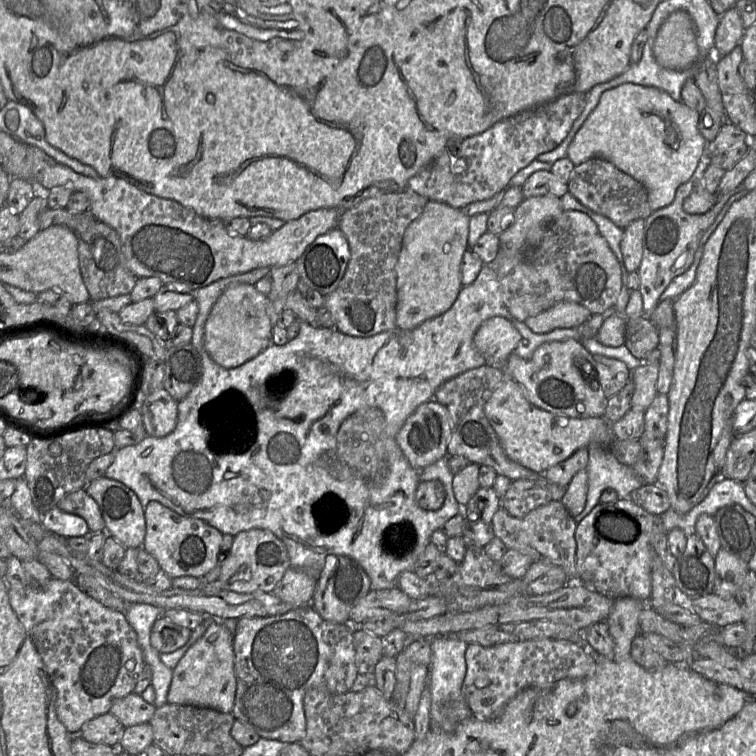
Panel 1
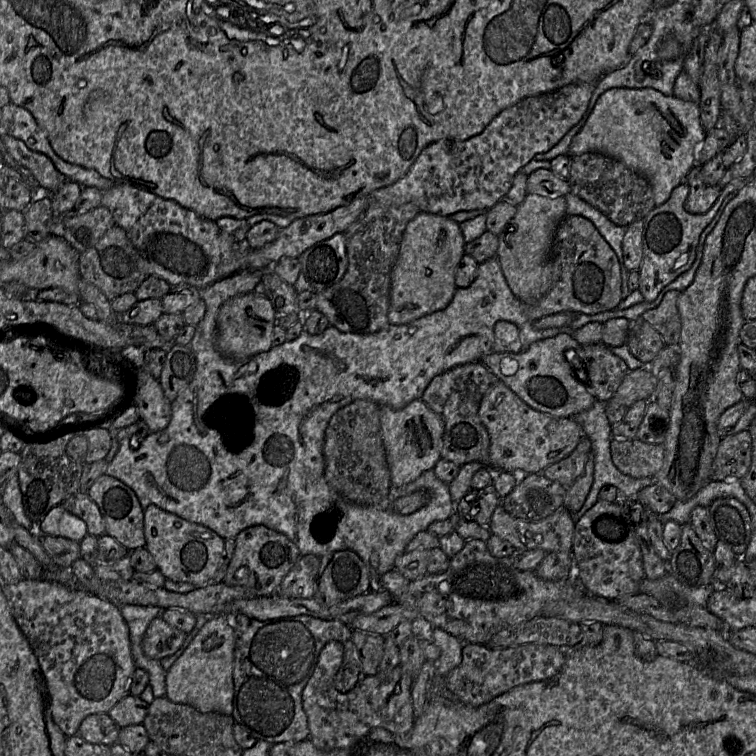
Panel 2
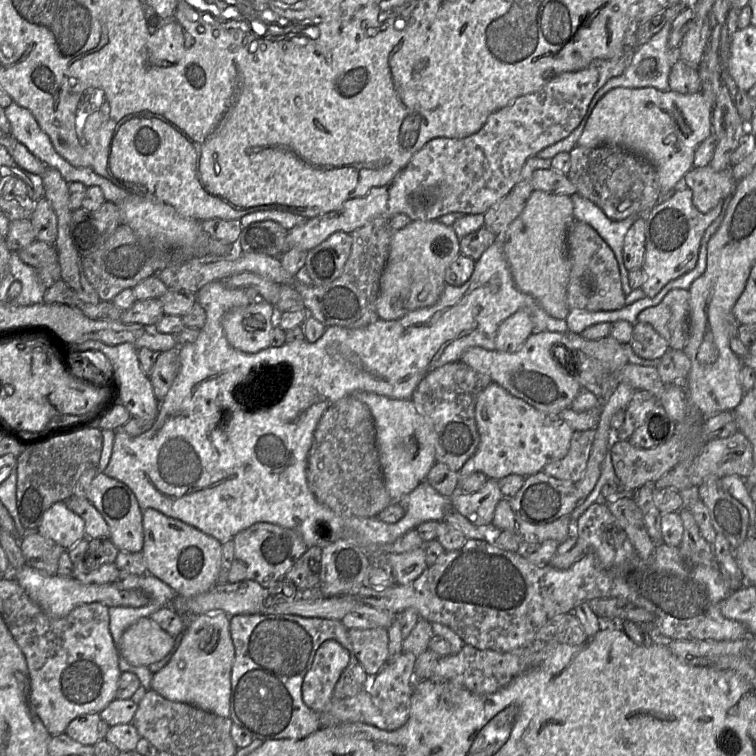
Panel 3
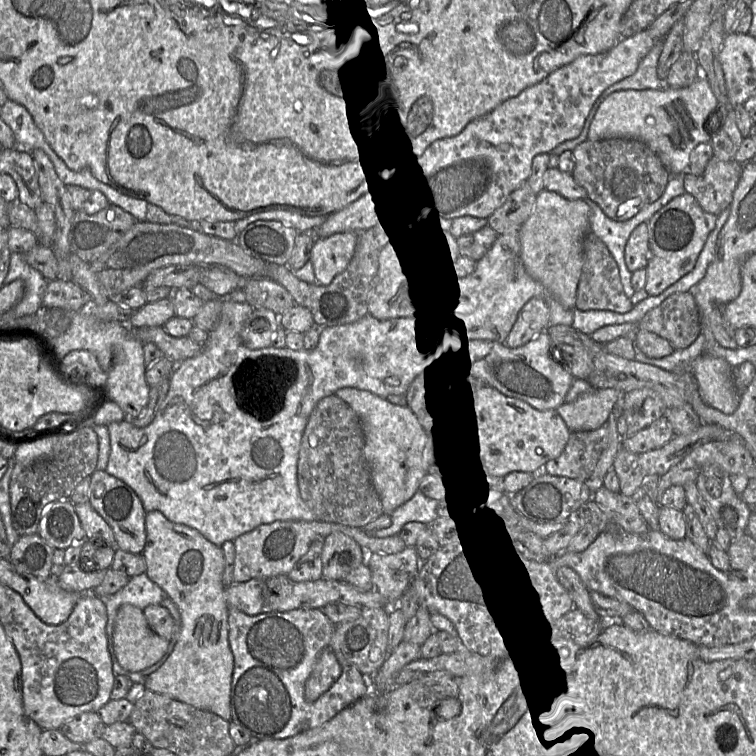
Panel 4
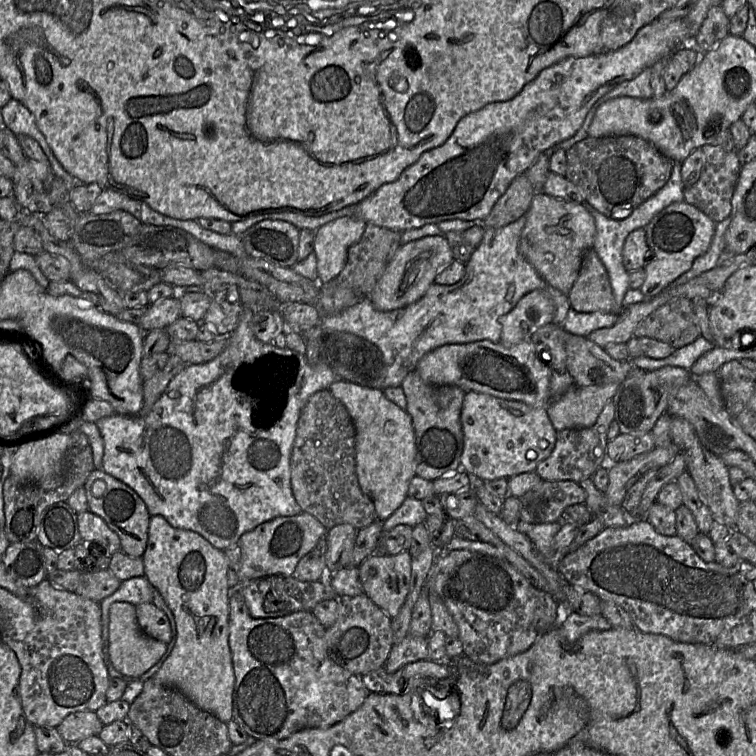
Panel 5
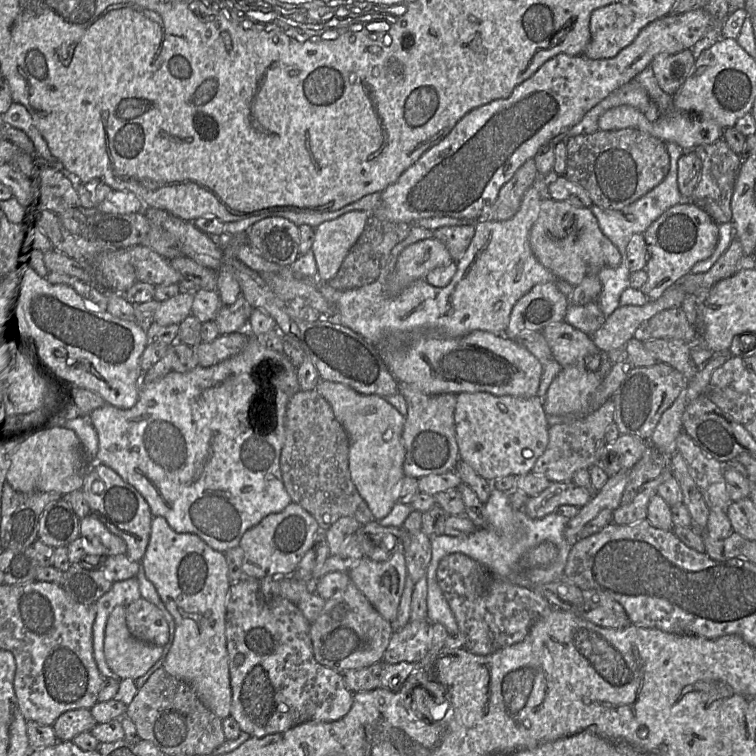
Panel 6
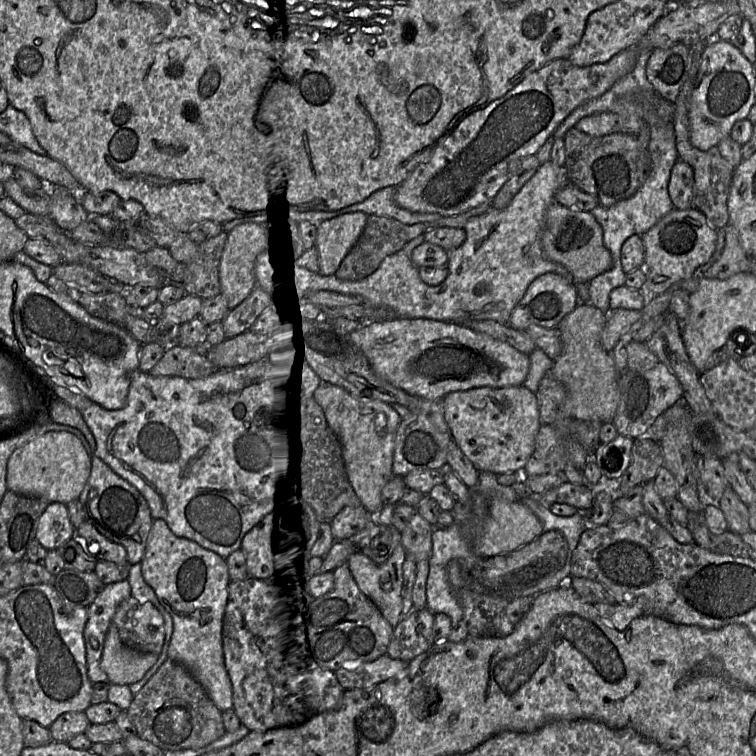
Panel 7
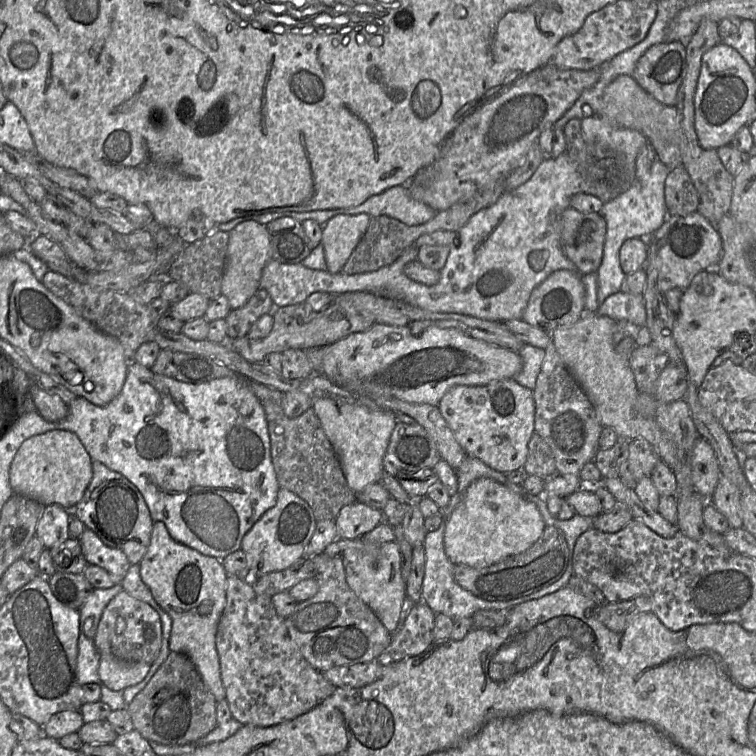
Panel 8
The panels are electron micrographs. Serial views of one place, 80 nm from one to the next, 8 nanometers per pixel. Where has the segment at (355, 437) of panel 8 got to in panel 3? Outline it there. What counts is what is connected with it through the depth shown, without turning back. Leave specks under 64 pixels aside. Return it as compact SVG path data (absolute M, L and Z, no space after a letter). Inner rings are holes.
M365 391L350 396L364 403L371 412L385 486L392 502L398 502L426 479L436 463L437 435L433 424L417 410L411 399L396 400Z

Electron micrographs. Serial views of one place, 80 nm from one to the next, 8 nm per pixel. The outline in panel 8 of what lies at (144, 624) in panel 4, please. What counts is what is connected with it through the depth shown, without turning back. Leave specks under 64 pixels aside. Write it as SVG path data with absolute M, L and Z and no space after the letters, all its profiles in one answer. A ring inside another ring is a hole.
M100 655L98 666L100 684L114 691L124 690L141 682L150 666L151 664L148 663L130 663L111 655Z

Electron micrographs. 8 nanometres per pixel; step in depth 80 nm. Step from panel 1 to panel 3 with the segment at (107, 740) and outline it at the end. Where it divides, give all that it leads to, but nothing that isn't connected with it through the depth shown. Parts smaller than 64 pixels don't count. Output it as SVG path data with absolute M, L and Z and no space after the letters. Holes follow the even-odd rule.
M99 713L85 714L74 718L65 734L83 745L95 745L105 739L109 727Z

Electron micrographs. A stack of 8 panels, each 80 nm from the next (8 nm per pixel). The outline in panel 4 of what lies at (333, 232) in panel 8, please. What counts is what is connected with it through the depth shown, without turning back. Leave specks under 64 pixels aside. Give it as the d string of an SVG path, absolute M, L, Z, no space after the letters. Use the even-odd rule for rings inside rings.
M339 232L326 238L316 238L311 250L316 282L328 285L336 275L346 269L353 257L358 233Z

